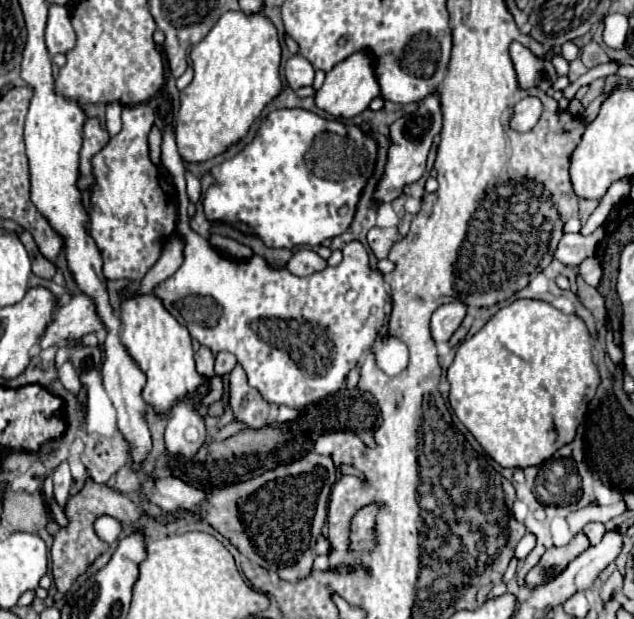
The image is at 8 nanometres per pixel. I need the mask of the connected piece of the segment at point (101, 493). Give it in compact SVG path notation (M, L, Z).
M87 478L83 488L69 498L69 504L65 508L65 514L67 514L67 528L59 530L55 534L55 542L51 546L51 558L53 558L53 578L55 578L55 586L57 586L57 596L59 598L65 598L67 590L73 586L73 582L81 576L81 574L87 574L91 564L109 550L109 544L103 542L95 530L93 530L93 522L107 514L107 516L113 516L117 518L121 524L133 524L135 520L139 520L141 516L141 510L137 504L133 504L125 494L109 488L107 484L99 484L95 482L93 478Z

